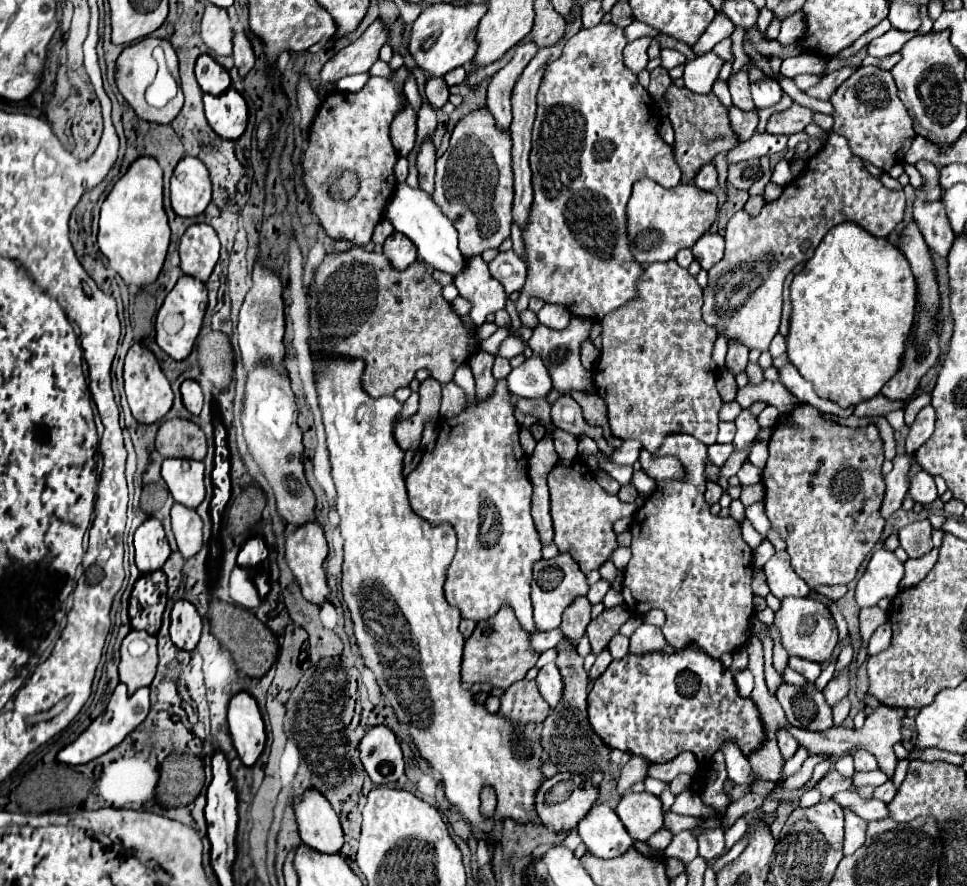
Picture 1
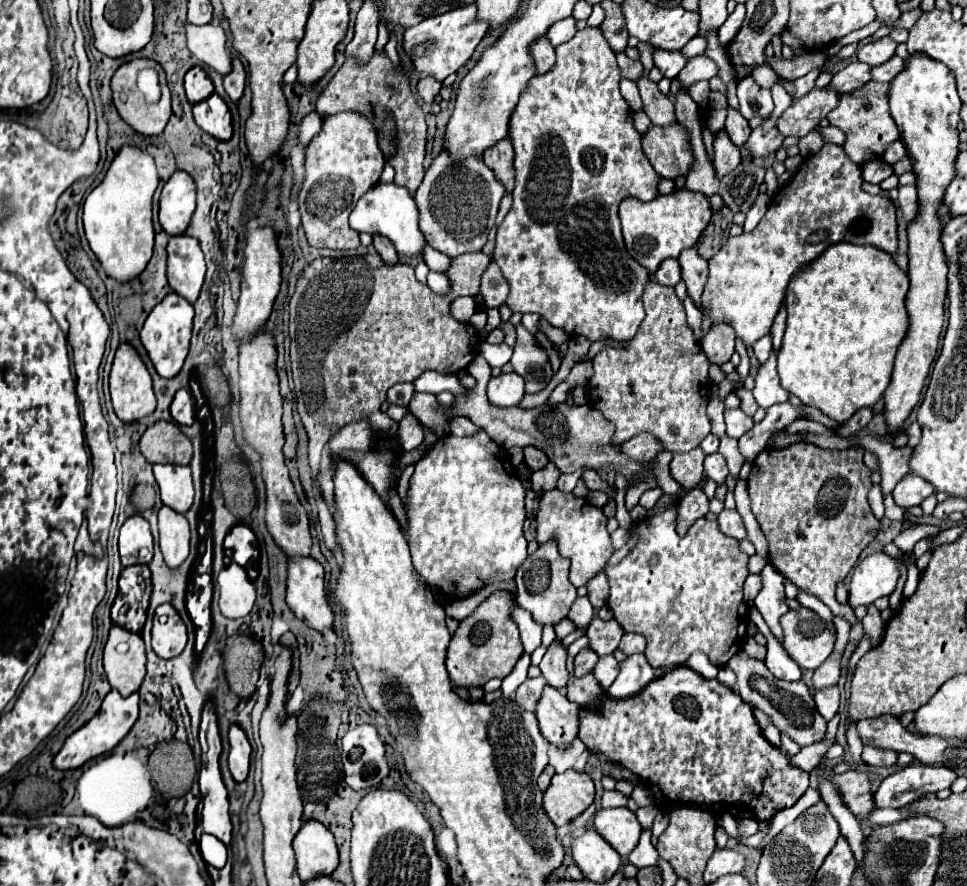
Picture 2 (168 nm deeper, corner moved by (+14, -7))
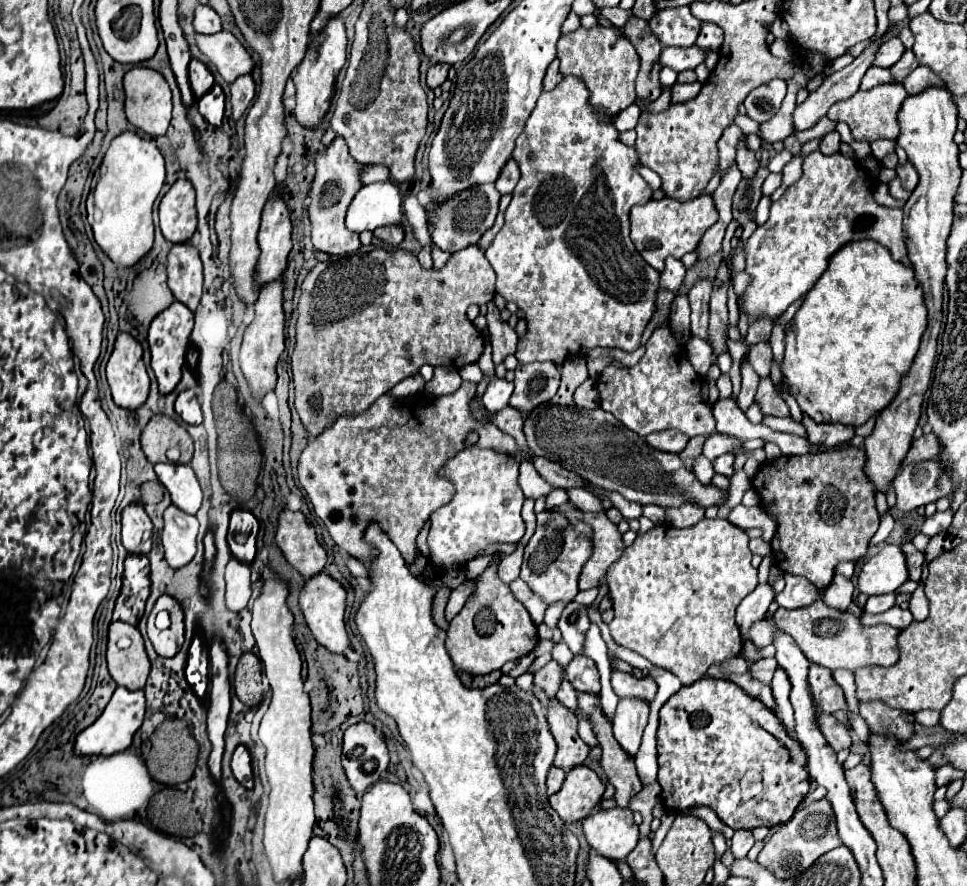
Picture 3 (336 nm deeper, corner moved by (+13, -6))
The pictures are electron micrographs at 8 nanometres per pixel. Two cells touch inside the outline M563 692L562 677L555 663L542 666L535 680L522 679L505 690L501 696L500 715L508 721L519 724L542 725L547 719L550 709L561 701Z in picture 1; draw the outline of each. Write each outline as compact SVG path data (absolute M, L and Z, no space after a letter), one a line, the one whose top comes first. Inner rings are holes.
M550 663L542 666L534 681L541 696L549 703L550 709L555 708L561 701L563 692L562 677L557 665Z
M534 680L515 682L500 698L500 715L514 723L541 726L550 711L549 703L539 693Z

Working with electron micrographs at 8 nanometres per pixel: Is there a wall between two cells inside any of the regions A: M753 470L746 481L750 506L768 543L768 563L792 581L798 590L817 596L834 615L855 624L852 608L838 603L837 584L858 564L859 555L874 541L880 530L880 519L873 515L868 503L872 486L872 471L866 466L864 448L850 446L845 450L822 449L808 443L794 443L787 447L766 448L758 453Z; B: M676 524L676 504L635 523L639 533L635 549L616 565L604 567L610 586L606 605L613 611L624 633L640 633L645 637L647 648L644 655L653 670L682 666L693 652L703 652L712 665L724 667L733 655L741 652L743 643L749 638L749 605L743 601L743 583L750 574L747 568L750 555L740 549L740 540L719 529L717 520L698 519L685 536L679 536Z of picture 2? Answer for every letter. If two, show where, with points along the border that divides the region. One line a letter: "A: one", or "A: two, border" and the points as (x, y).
A: one
B: one

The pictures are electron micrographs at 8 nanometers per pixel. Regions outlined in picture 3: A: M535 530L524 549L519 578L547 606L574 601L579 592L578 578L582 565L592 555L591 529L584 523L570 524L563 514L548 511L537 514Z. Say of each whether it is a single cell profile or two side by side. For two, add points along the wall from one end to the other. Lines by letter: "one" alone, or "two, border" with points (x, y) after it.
A: one

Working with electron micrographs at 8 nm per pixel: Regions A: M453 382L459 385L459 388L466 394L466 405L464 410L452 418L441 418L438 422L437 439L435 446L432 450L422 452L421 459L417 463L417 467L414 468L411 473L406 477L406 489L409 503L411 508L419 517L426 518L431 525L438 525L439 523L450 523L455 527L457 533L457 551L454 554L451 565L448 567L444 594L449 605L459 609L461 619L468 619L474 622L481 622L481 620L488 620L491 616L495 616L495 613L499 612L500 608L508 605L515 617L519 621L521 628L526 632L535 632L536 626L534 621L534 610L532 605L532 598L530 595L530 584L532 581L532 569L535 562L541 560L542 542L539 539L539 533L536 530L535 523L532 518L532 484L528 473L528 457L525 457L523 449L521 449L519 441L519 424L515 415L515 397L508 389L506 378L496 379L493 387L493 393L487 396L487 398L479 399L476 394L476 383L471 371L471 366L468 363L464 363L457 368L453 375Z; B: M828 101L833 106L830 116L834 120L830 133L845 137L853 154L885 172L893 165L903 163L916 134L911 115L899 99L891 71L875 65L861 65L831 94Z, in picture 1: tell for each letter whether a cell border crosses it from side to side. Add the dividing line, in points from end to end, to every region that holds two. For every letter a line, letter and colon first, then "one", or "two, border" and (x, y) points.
A: one
B: one

